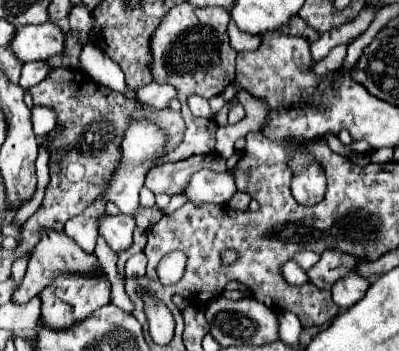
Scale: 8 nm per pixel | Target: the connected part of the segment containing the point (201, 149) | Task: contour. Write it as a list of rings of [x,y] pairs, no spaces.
[[[184,114],[186,120],[186,132],[184,132],[184,140],[170,152],[166,154],[158,166],[166,164],[166,162],[178,162],[178,160],[186,160],[190,156],[204,156],[204,154],[212,154],[216,152],[214,144],[216,144],[216,131],[218,125],[215,120],[210,120],[210,125],[200,125],[196,122],[196,118],[192,118],[192,114]]]

